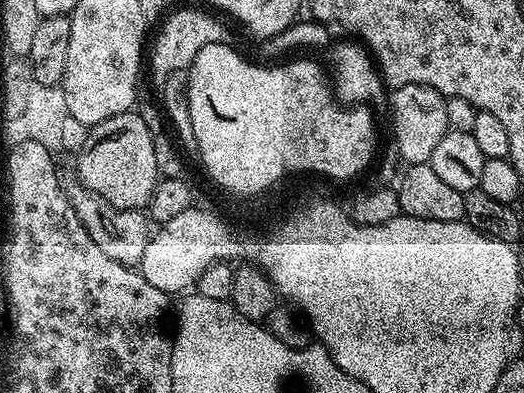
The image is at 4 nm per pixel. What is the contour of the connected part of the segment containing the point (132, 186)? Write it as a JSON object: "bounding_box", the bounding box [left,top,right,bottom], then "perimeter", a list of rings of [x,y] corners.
{"bounding_box":[77,110,161,211],"perimeter":[[[134,110],[94,124],[90,128],[84,148],[77,154],[77,160],[78,182],[93,193],[105,197],[109,205],[130,211],[146,208],[150,204],[155,186],[161,178],[149,125],[145,125],[143,118]]]}

